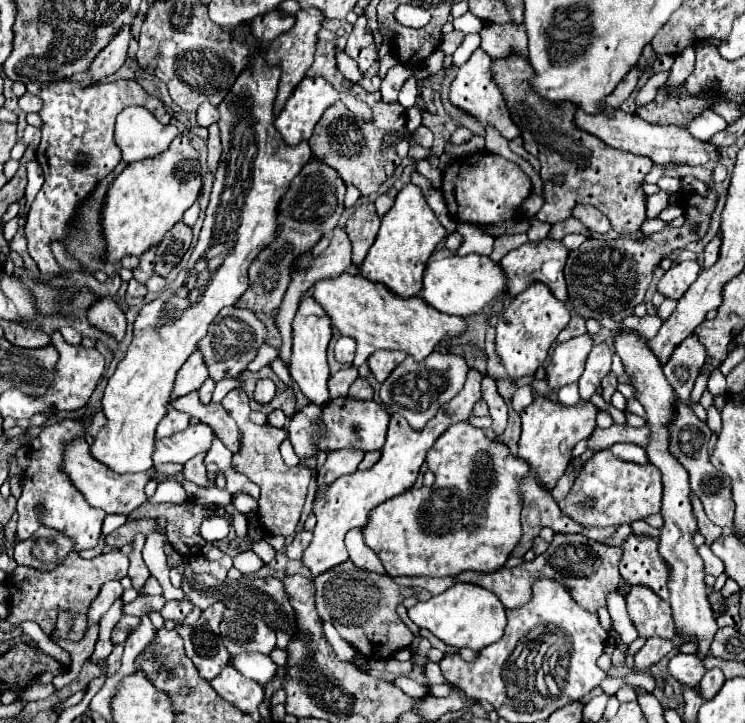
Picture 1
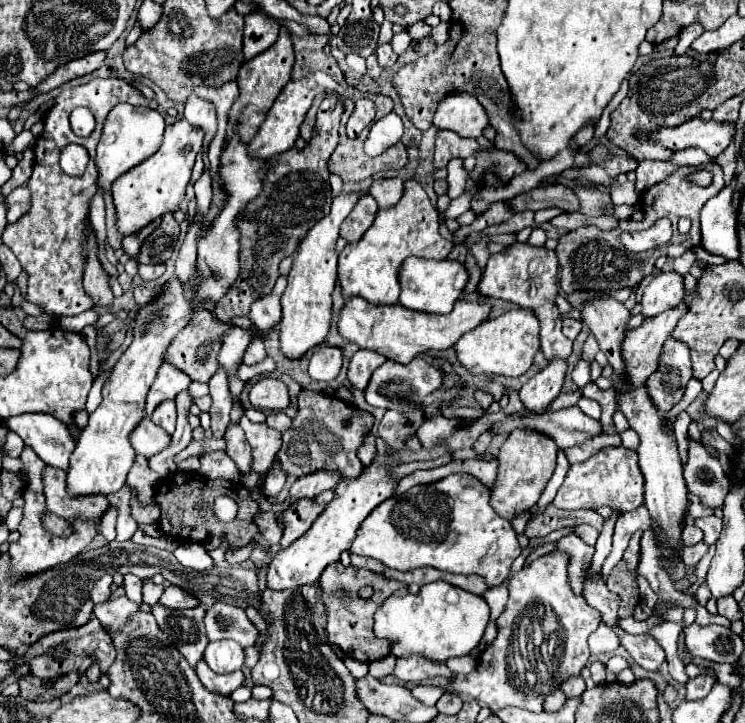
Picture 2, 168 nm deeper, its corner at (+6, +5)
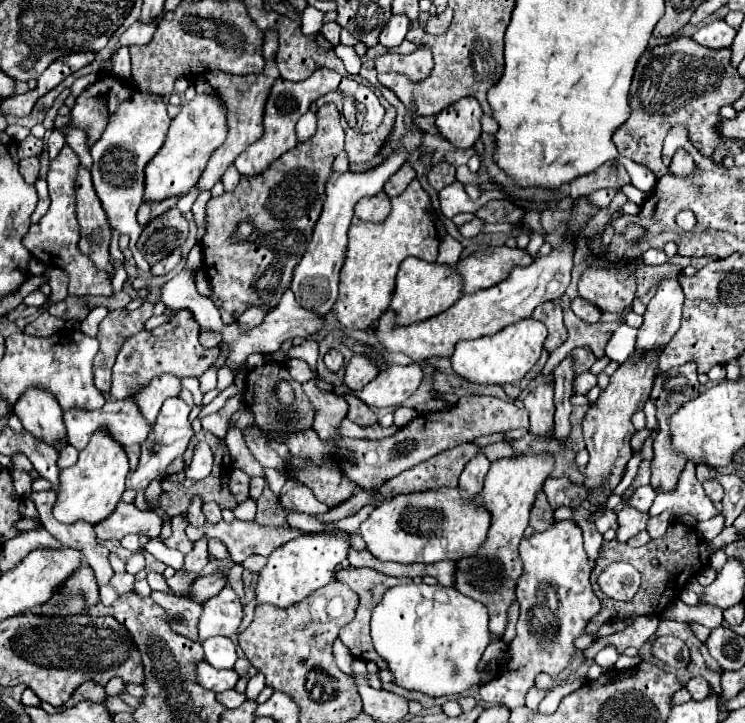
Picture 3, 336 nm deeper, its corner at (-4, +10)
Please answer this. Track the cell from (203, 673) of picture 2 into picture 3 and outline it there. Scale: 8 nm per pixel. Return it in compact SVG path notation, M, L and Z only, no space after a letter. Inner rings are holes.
M202 661L198 665L198 681L200 681L200 685L204 685L206 689L212 689L216 693L234 689L238 679L240 679L240 675L234 669L214 669L208 661Z

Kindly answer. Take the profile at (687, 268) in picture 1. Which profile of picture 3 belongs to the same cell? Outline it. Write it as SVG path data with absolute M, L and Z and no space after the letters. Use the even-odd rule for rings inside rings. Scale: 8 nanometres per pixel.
M676 277L664 279L650 303L646 305L644 323L638 329L636 353L644 353L650 349L662 349L668 345L672 335L680 327L684 293L682 285Z

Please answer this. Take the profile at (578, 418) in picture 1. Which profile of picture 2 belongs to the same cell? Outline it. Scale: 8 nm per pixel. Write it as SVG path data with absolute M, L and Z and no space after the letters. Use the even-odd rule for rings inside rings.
M514 430L504 446L498 452L498 474L496 482L490 488L490 502L494 510L506 518L512 520L514 516L528 512L536 506L540 494L544 492L554 468L556 468L556 454L558 446L554 440L534 432L534 430Z

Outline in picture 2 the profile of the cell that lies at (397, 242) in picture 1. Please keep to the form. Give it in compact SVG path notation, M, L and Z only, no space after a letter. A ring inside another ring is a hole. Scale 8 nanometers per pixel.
M416 180L404 182L404 196L394 208L388 210L378 210L374 224L366 230L366 234L352 244L346 244L338 258L338 280L342 286L342 296L352 298L360 296L366 298L370 304L396 304L398 294L400 294L400 284L398 284L398 268L408 256L420 256L420 258L434 258L434 260L444 260L452 250L452 242L444 240L438 232L438 210L430 204L424 188Z

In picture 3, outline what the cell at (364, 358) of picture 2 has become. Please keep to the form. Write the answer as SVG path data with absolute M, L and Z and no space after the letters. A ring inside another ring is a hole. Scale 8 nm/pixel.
M354 355L346 367L346 375L344 375L344 383L348 385L350 391L358 393L362 391L376 375L380 373L378 365L374 359L370 359L368 355Z

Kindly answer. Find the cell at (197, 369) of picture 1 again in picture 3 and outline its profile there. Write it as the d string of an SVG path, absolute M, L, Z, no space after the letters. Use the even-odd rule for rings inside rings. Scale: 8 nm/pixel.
M164 373L154 377L144 389L142 393L136 397L136 403L140 407L140 411L144 413L144 417L148 417L148 421L156 421L162 403L168 397L176 397L182 391L182 383L176 375Z

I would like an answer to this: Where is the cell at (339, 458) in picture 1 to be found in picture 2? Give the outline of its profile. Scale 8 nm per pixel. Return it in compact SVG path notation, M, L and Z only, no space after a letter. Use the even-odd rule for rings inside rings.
M314 472L298 478L290 488L290 498L316 498L324 490L332 490L338 482L338 472Z

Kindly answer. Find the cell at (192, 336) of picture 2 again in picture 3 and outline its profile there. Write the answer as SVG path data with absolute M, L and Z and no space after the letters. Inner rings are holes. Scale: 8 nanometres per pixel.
M190 309L178 311L172 321L160 325L152 331L140 331L136 337L130 337L118 353L116 365L112 369L112 387L110 399L126 399L130 391L148 385L152 377L160 373L172 373L176 377L200 377L204 375L214 361L218 359L218 347L206 349L200 345L200 329L190 313Z

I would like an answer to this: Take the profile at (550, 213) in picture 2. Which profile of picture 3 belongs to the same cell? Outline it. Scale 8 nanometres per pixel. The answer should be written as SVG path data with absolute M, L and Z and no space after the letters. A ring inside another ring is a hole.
M600 189L600 191L594 191L590 195L586 195L590 199L590 203L594 203L596 207L608 207L612 197L614 197L616 189Z

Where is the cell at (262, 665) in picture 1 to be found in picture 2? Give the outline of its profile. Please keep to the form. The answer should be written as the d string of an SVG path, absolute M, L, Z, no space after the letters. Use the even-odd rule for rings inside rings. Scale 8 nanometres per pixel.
M230 640L210 642L204 650L204 662L218 674L240 670L244 664L244 650Z

